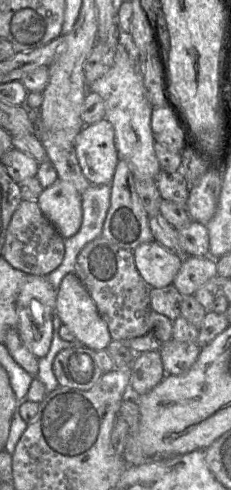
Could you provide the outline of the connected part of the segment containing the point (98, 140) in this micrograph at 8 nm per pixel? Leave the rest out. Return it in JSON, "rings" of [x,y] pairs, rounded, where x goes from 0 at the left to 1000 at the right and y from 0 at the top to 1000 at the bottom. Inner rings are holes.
{"rings":[[[455,241],[368,257],[329,278],[329,320],[394,378],[481,371],[515,327],[494,286],[494,261]]]}

